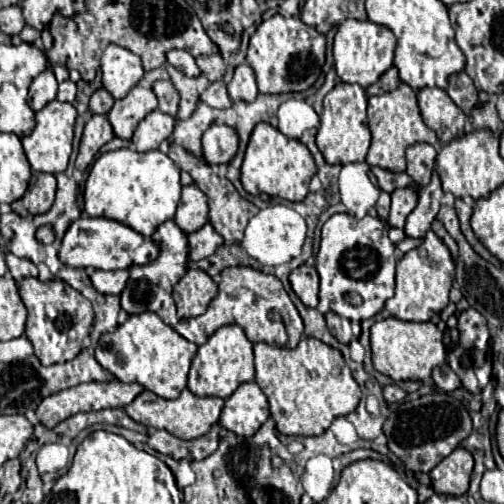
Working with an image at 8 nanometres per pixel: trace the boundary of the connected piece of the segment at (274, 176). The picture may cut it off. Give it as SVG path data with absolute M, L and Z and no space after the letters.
M267 123L255 125L241 165L241 183L247 193L251 195L265 193L287 201L301 201L309 193L309 179L315 173L317 173L317 167L315 167L313 155L301 141L285 137L279 129Z

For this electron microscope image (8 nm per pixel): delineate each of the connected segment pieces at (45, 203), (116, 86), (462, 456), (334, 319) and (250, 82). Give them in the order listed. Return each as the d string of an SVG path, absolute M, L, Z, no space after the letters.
M37 173L23 195L23 209L31 215L45 213L55 201L55 175L51 173Z
M115 43L105 49L101 57L101 81L115 99L123 99L143 79L143 75L141 59L135 53Z
M457 447L431 471L431 487L435 493L465 495L469 489L469 475L473 471L473 457L467 449Z
M331 311L325 315L325 321L327 321L329 333L331 333L339 343L351 343L351 341L357 339L359 333L361 333L361 327L359 327L357 323L351 323L351 321L347 321L347 319L331 313Z
M241 63L235 67L235 75L231 79L231 83L227 85L229 97L233 101L241 99L241 101L253 101L259 93L257 89L257 81L255 81L255 73L247 63Z

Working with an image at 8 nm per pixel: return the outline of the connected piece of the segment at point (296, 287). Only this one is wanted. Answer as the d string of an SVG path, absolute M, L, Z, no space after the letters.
M301 265L299 269L295 269L289 275L289 283L291 283L295 295L303 301L303 305L317 307L317 303L319 303L319 299L317 299L317 293L319 293L319 275L317 275L315 267Z

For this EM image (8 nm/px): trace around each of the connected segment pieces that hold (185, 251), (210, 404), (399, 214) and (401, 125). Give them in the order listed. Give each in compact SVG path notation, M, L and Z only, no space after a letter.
M165 221L163 225L159 225L159 229L155 229L155 233L151 235L151 241L159 243L159 257L147 265L131 265L129 269L129 281L121 293L121 307L129 313L143 313L143 311L153 311L157 313L167 325L175 325L177 323L177 307L175 301L171 297L171 293L167 293L161 285L175 285L179 281L179 277L183 277L183 273L187 271L187 261L189 261L189 241L187 235L175 225L175 221Z
M183 389L181 395L173 401L169 399L163 399L151 391L143 391L141 395L137 395L127 407L125 407L125 413L145 425L145 427L151 427L151 429L165 429L169 431L171 435L179 437L179 439L197 439L201 435L205 435L211 425L215 425L219 421L219 415L221 415L221 409L223 409L223 399L221 397L197 397L193 395L189 389Z
M411 187L405 189L395 189L391 193L391 213L389 213L389 225L391 227L405 227L407 215L415 209L417 205L417 193Z
M401 83L397 89L387 91L383 95L375 95L369 97L369 105L367 105L367 117L369 117L369 129L371 129L371 147L367 153L367 163L371 167L381 167L387 171L405 171L405 149L413 143L437 143L437 135L433 129L429 129L423 119L421 119L421 111L417 105L417 97L415 91Z

